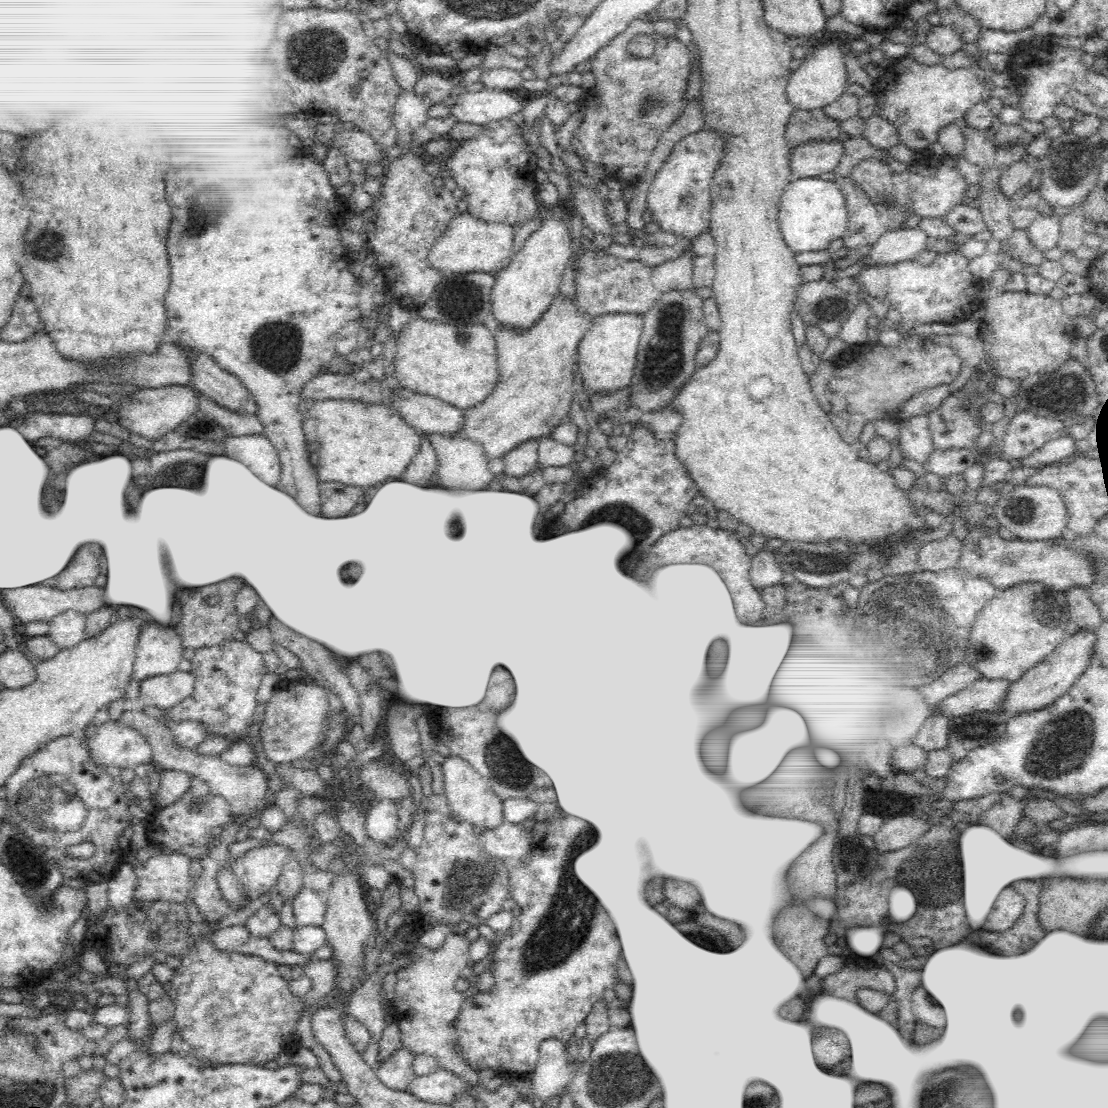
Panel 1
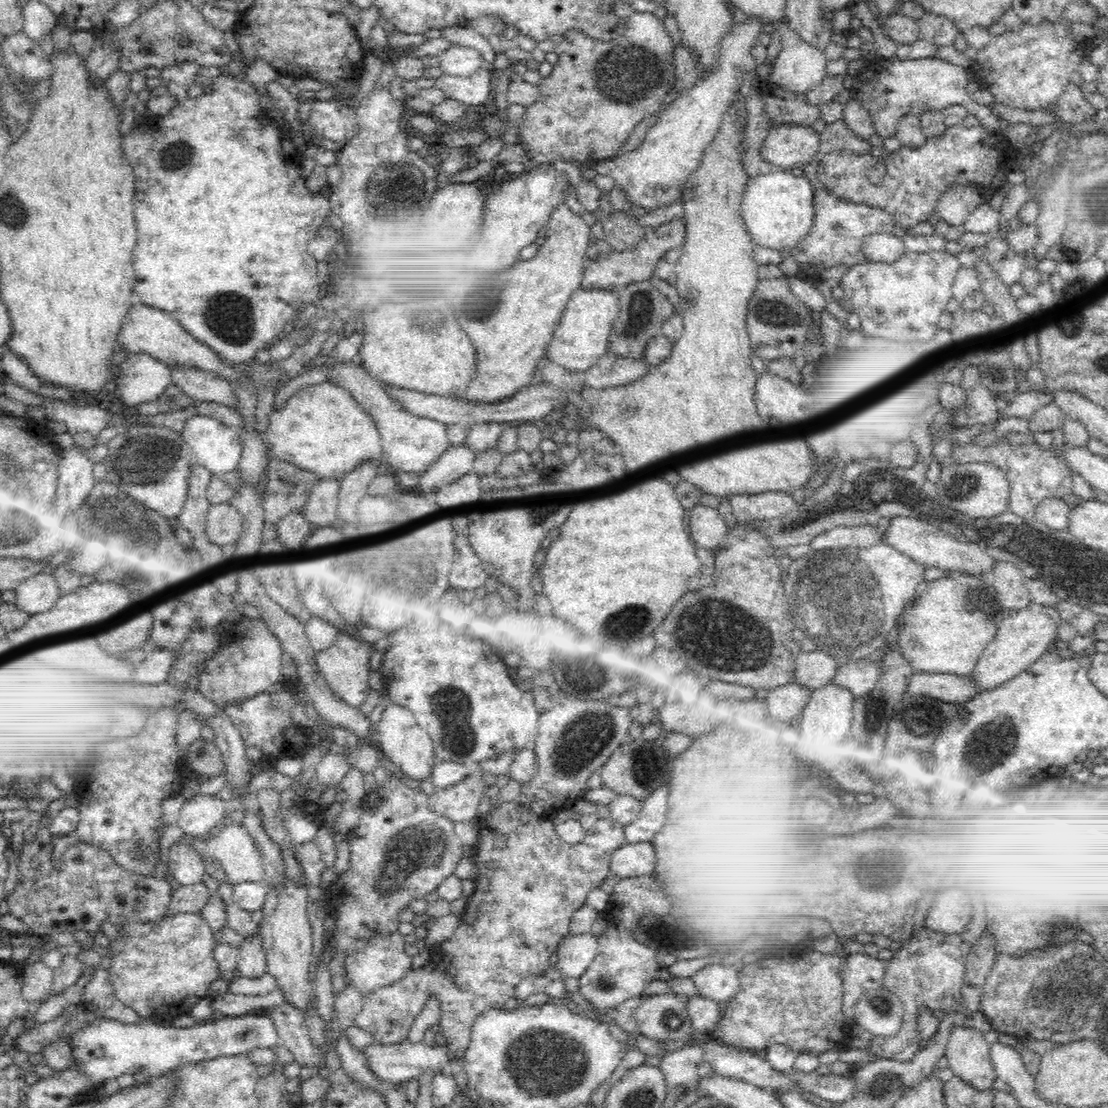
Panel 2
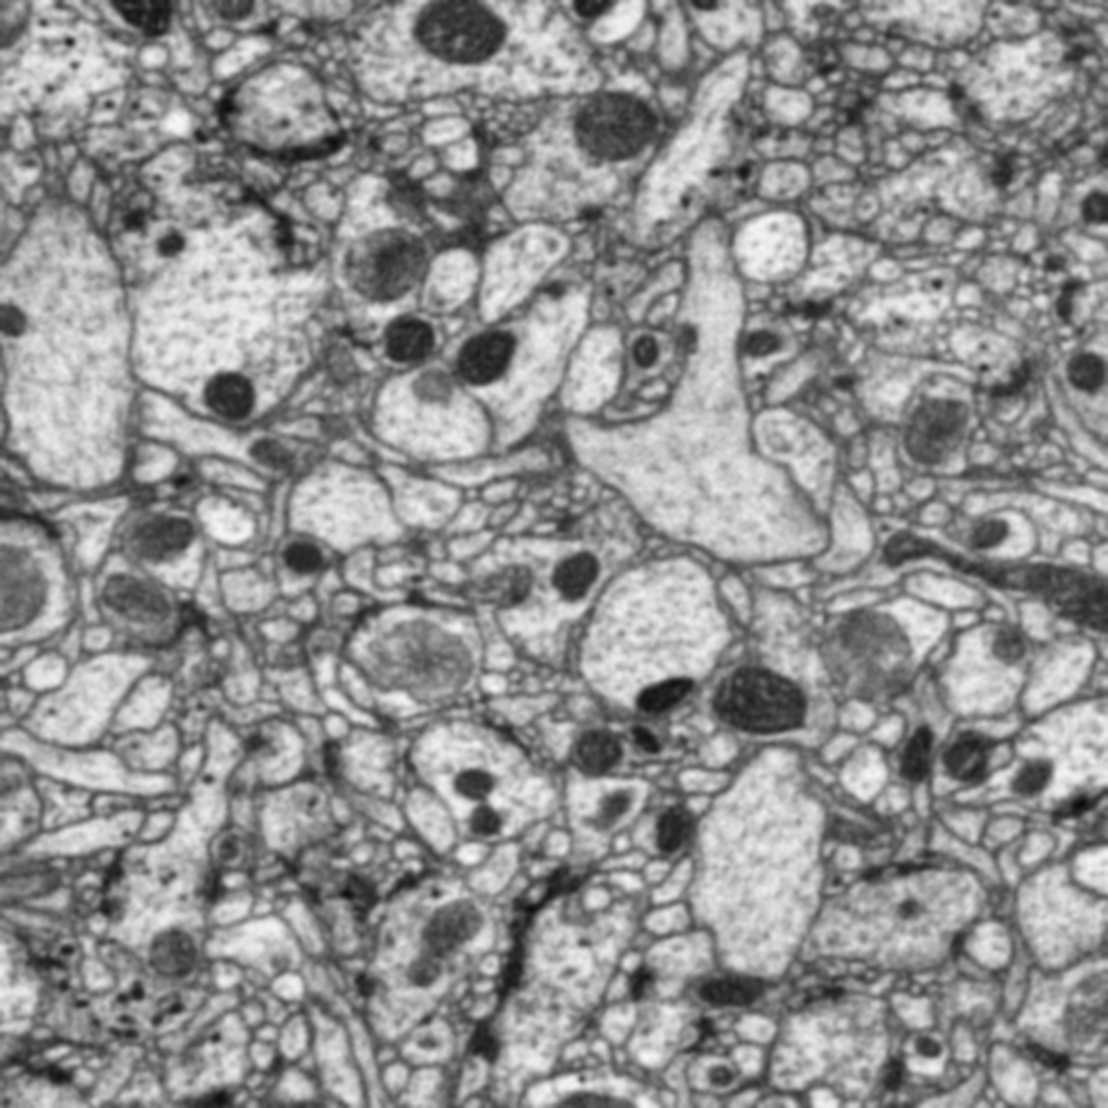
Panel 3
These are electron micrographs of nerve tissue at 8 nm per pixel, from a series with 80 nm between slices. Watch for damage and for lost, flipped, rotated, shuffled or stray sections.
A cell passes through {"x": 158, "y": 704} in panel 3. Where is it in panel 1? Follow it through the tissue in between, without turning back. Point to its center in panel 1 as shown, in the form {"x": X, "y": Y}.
{"x": 159, "y": 650}

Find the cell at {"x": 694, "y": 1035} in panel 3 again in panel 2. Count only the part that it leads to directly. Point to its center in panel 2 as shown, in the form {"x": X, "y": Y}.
{"x": 622, "y": 969}

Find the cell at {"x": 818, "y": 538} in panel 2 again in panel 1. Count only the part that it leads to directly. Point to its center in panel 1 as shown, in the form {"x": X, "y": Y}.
{"x": 941, "y": 555}

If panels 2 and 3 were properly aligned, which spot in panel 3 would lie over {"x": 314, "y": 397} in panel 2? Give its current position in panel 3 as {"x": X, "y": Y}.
{"x": 322, "y": 469}

